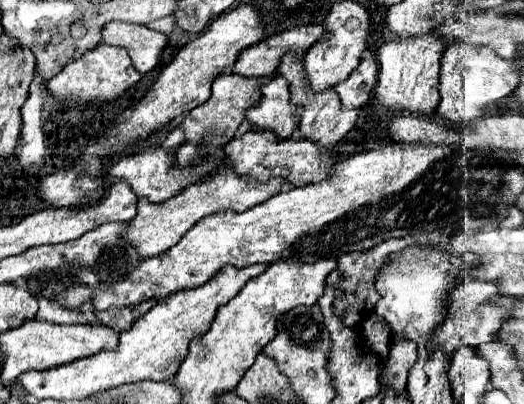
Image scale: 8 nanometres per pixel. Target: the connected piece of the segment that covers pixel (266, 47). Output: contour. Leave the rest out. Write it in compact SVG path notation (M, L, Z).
M303 25L295 29L285 29L275 33L249 49L241 51L239 59L233 65L233 73L243 77L275 77L277 65L285 53L303 53L321 37L321 25Z

